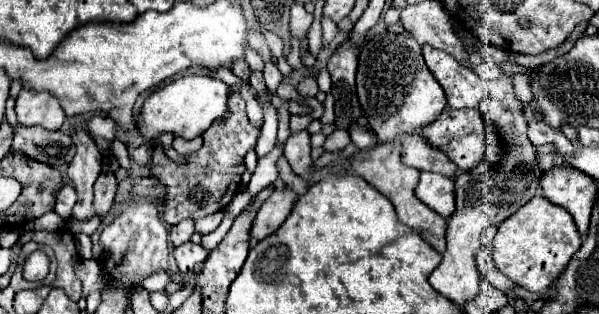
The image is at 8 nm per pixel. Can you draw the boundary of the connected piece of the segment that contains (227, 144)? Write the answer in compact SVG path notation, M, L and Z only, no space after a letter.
M228 92L228 116L216 120L204 134L204 144L200 150L186 156L186 162L166 162L160 156L160 164L150 164L150 172L166 184L168 202L164 204L164 220L168 224L178 224L186 218L202 218L224 210L234 194L240 190L244 174L244 156L248 150L256 148L260 128L254 126L246 116L246 104L238 92Z

